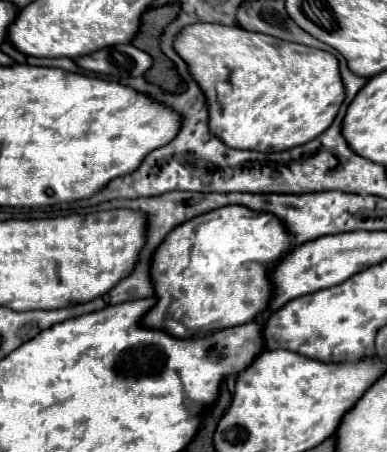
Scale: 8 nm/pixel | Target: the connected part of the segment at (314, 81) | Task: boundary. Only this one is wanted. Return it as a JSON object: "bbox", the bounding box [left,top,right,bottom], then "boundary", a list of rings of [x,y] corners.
{"bbox":[174,24,344,152],"boundary":[[[222,24],[186,26],[178,34],[174,48],[188,62],[194,80],[198,80],[202,92],[206,94],[210,132],[222,138],[230,148],[278,152],[302,146],[304,142],[320,136],[332,124],[340,104],[344,102],[344,84],[338,70],[338,58],[326,50],[284,42],[268,34]]]}

